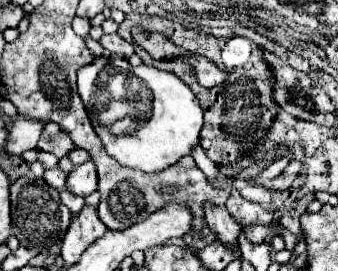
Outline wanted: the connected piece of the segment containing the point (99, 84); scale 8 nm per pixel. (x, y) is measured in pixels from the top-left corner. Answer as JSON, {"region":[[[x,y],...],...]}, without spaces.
{"region":[[[96,57],[90,65],[76,71],[78,93],[88,111],[94,131],[102,139],[108,155],[126,167],[134,167],[146,173],[156,173],[176,163],[180,157],[190,155],[192,147],[200,141],[202,109],[190,87],[174,73],[160,71],[150,65],[132,67],[124,57]]]}

